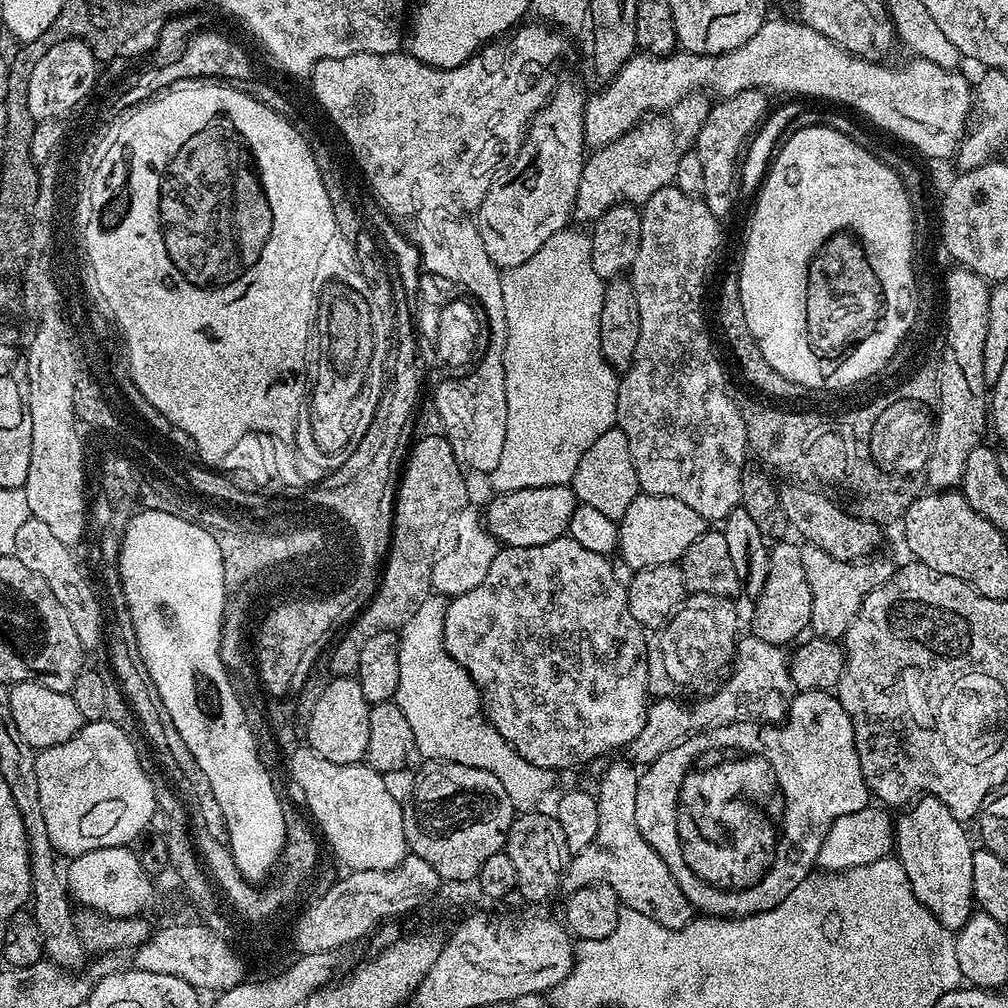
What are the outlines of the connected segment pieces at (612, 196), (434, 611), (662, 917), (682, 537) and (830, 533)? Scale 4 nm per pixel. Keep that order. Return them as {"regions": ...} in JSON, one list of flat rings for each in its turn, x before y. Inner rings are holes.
{"regions":[[[684,95,667,110,641,119,616,141,597,147,584,162,575,219,594,222,616,204,643,206,658,190,669,187,678,174,678,162,695,145,702,122,708,117,709,101,700,96,703,95]],[[425,598,416,613,398,632,398,686,394,699,402,714,406,714,406,722,410,722,415,751,421,752,425,756,423,759,428,762,449,760,451,764,486,770,494,774,498,782,502,782,506,794,510,794,513,809,535,809,539,805,536,803,551,790,553,773,549,769,526,762,526,758,522,758,522,754,514,751,488,723,482,711,482,701,476,683,468,677,468,671,461,664,456,664,449,658,444,648,445,607,443,599]],[[614,764,605,770,600,785,594,788,598,808,597,833,594,834,594,840,590,842,590,846,586,846,569,859,562,877,562,888,565,893,570,893,591,884,605,884,610,886,610,890,614,890,614,894,618,894,623,907,638,910,638,914,646,914,646,918,654,918,654,922,667,928,685,928,694,919,694,909,692,903,686,898,686,894,682,894,678,882,674,882,674,874,670,874,670,866,662,862,654,846,650,846,650,842,646,842,646,838,642,838,638,830,636,821,637,783,637,771,630,770,624,764]],[[638,495,630,502,620,525,619,559,635,570,649,564,675,564,699,536,706,531,706,522,686,502,665,496]],[[782,484,778,498,789,527,795,529,803,537,803,541,825,550,835,560,858,562,875,553,872,551,882,540,881,525,844,512,834,501,814,490,794,484]]]}

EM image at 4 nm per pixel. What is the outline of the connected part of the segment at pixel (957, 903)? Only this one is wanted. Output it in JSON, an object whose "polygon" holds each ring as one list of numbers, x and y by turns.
{"polygon":[[922,796,894,820,894,852,914,890,914,898,934,914,941,926,959,930,974,911,972,898,972,854,974,844,968,841,963,823,950,814,941,800]]}

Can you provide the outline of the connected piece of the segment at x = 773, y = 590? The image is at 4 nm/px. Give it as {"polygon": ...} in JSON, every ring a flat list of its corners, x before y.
{"polygon":[[784,542,773,543,768,549,769,572,759,596,754,600,756,609,752,612,750,632,751,635,762,638,762,642,788,646,791,640,799,641,805,635,803,632,809,631,810,588,806,582,806,572,802,570,800,548,780,543]]}

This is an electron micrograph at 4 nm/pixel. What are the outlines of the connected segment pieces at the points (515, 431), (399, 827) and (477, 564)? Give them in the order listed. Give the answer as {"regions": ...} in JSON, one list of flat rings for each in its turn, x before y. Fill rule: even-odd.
{"regions":[[[565,230,554,234,522,266,509,268,503,273,502,302,506,302,506,350,504,351,504,377,506,378,506,442,502,446,502,458,498,458,498,466,490,474,490,480,496,487,497,493,513,492,514,490,526,490,538,486,554,486,555,484,571,485,574,474,578,470,578,462,582,462,582,454,594,446,594,441,606,430,614,427,616,422,616,399,620,382,617,371,609,364,608,359,602,354,600,345,600,319,602,318,602,306,604,305,604,285,598,274,594,274,592,265,592,241,587,235,582,236,573,230]],[[307,746,291,753,290,760,292,780,300,787,304,804,316,819,319,835,328,839,333,854,345,864,345,869,354,872,390,870,409,855,404,809,386,790,381,773,363,762,326,762,326,758]],[[472,504,464,505,443,522,438,534,438,550,434,554,431,591,451,598,468,593,486,578,493,558,499,551,496,538,487,531,483,521,478,521,478,512]]]}

